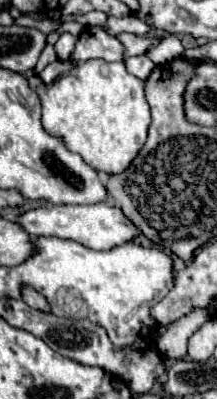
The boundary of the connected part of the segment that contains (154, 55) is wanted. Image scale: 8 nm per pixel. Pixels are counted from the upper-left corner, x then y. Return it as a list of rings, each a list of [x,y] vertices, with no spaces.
[[[165,35],[157,47],[153,47],[153,49],[147,51],[147,57],[155,65],[165,65],[165,63],[171,63],[173,59],[181,57],[181,53],[183,53],[181,41],[175,35]]]

